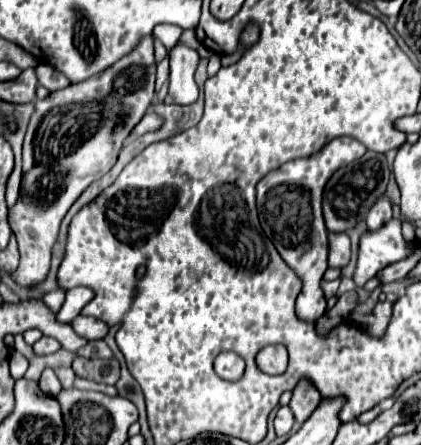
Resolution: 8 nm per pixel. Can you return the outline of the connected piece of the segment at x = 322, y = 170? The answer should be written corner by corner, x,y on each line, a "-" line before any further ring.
335,138
313,158
291,160
277,170
269,172
257,184
257,210
259,222
265,226
269,240
281,254
281,258
301,276
303,290
296,300
295,311
303,320
317,320
327,312
327,300
319,286
323,272
327,270
327,230
321,214
321,194
335,170
361,158
367,152
361,142
353,138

